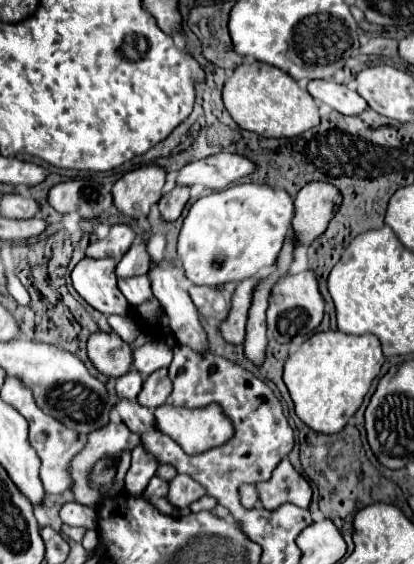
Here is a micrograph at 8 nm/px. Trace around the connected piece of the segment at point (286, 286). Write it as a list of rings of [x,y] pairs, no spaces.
[[[304,271],[298,275],[286,275],[284,279],[280,279],[272,287],[266,317],[268,317],[268,331],[278,343],[290,343],[296,335],[304,337],[312,333],[324,317],[324,297],[318,291],[316,275],[312,271]]]

